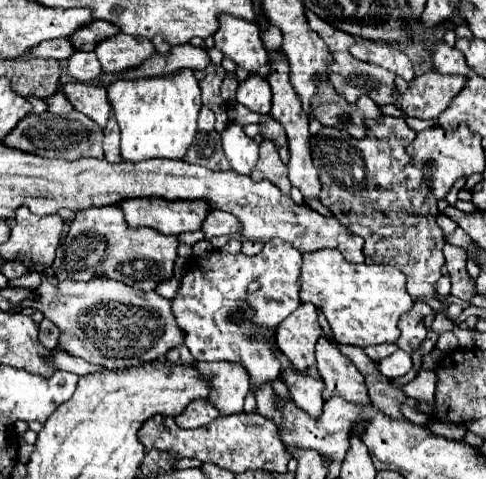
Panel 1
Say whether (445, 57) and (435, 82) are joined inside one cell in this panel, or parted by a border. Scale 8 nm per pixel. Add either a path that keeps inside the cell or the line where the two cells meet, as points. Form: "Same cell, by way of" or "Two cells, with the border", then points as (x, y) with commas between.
Two cells, with the border (433, 70), (439, 71), (443, 74), (463, 75), (467, 78)

